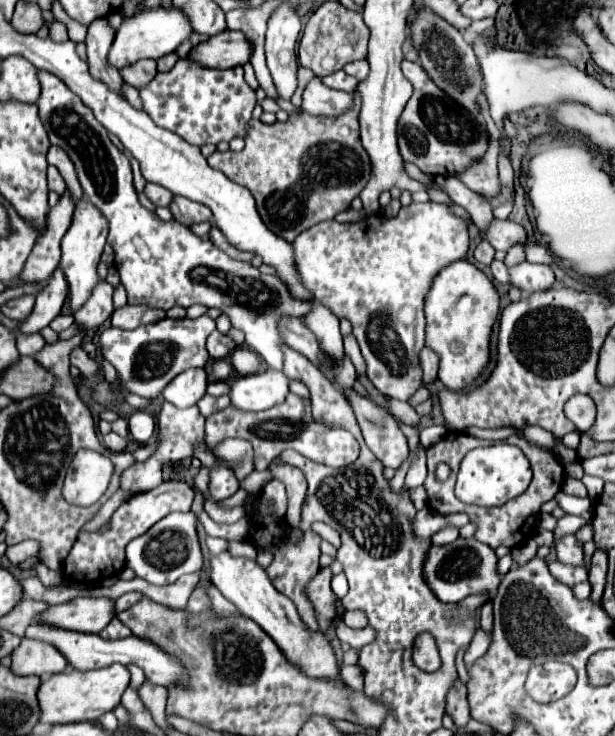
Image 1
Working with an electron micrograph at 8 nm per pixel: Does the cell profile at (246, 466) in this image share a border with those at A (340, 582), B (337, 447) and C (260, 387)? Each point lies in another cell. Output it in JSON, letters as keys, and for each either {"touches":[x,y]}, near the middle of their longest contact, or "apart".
{"A":"apart","B":{"touches":[241,439]},"C":"apart"}

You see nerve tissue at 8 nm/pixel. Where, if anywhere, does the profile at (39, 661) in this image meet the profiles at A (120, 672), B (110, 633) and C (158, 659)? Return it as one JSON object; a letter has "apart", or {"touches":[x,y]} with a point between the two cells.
{"A":{"touches":[54,673]},"B":"apart","C":{"touches":[51,645]}}

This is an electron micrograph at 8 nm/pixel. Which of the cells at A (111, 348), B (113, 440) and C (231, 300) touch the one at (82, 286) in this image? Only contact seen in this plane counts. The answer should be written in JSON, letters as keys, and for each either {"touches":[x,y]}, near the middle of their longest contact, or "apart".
{"A":"apart","B":"apart","C":{"touches":[102,214]}}

